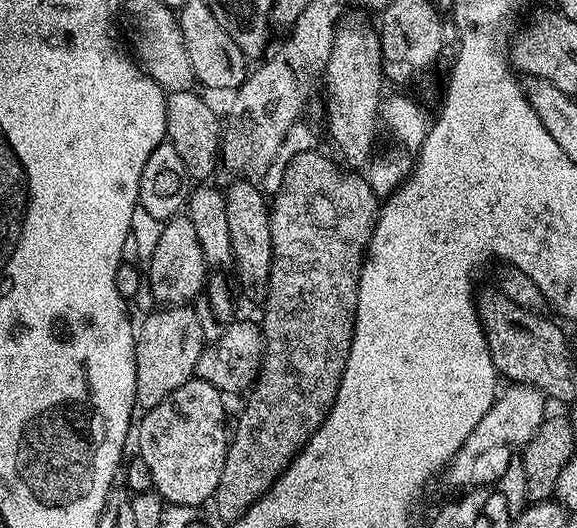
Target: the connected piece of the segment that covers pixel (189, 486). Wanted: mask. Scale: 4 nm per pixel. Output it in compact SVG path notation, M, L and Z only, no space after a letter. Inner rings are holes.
M190 379L181 387L171 391L155 407L144 410L145 418L135 425L136 452L147 463L147 471L151 471L153 489L162 497L162 502L170 505L194 507L212 498L219 487L219 475L223 475L225 452L229 449L230 434L225 433L225 401L220 389L207 381Z

